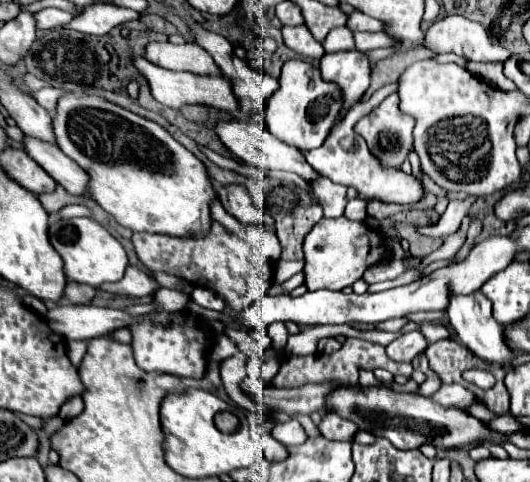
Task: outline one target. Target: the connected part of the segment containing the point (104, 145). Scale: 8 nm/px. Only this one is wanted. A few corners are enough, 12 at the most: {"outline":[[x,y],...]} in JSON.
{"outline":[[100,97],[58,99],[58,147],[120,225],[206,237],[206,165]]}

